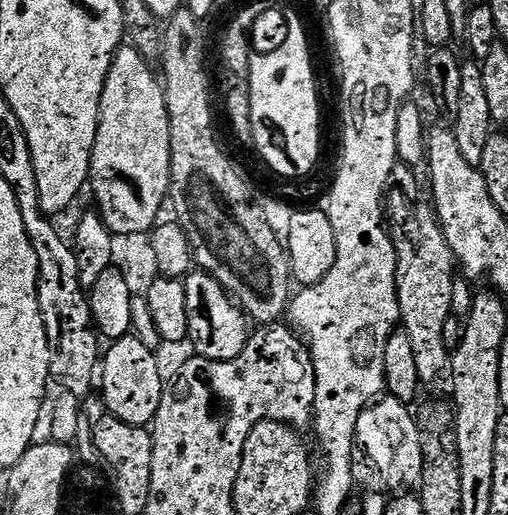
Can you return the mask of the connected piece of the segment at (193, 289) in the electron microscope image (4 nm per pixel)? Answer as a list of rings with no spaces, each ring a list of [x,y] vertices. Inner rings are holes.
[[[202,270],[192,271],[184,279],[185,295],[187,296],[187,310],[189,312],[189,336],[188,341],[198,355],[202,358],[210,358],[213,361],[235,360],[245,350],[251,337],[250,319],[245,311],[227,291]]]

